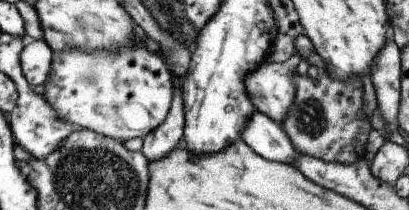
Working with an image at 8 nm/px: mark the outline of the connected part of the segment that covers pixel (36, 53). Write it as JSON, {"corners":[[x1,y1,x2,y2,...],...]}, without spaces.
{"corners":[[43,39,31,40,21,52,21,69,30,86,40,86,51,67,52,50]]}

